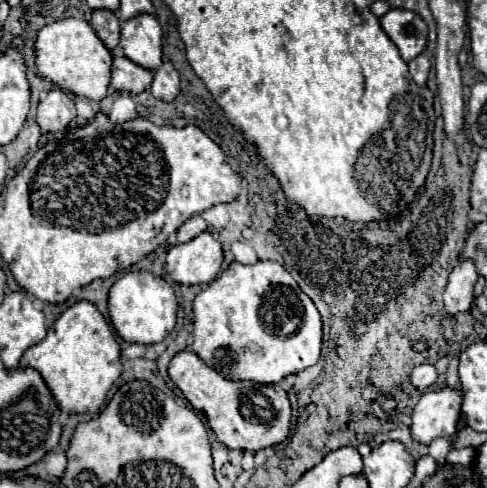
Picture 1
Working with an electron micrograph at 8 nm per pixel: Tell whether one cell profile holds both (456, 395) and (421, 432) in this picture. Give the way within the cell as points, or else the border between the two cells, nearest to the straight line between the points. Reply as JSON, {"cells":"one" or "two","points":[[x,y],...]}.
{"cells":"one","points":[[441,408],[435,432]]}

